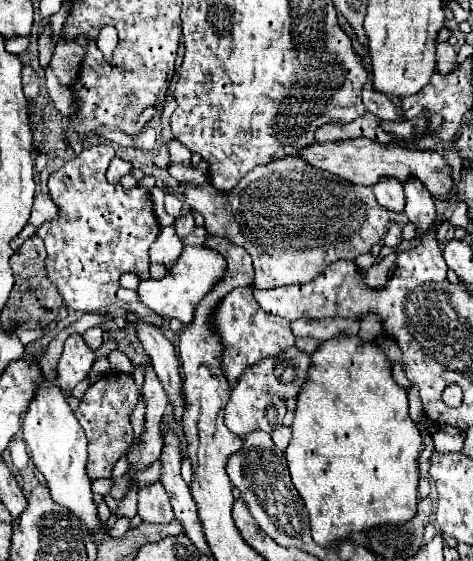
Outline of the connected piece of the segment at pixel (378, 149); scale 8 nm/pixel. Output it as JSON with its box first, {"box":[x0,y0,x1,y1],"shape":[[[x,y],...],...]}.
{"box":[303,137,453,201],"shape":[[[359,137],[359,139],[347,139],[347,141],[335,141],[335,143],[313,143],[309,145],[303,155],[307,163],[311,163],[317,169],[323,169],[327,173],[333,173],[341,179],[347,179],[355,185],[365,185],[373,187],[379,179],[383,177],[395,177],[401,183],[407,181],[409,177],[419,179],[425,189],[431,193],[435,199],[449,201],[449,191],[453,189],[453,177],[451,177],[451,167],[443,155],[437,151],[417,151],[409,147],[401,147],[397,143],[381,145],[377,141]]]}

